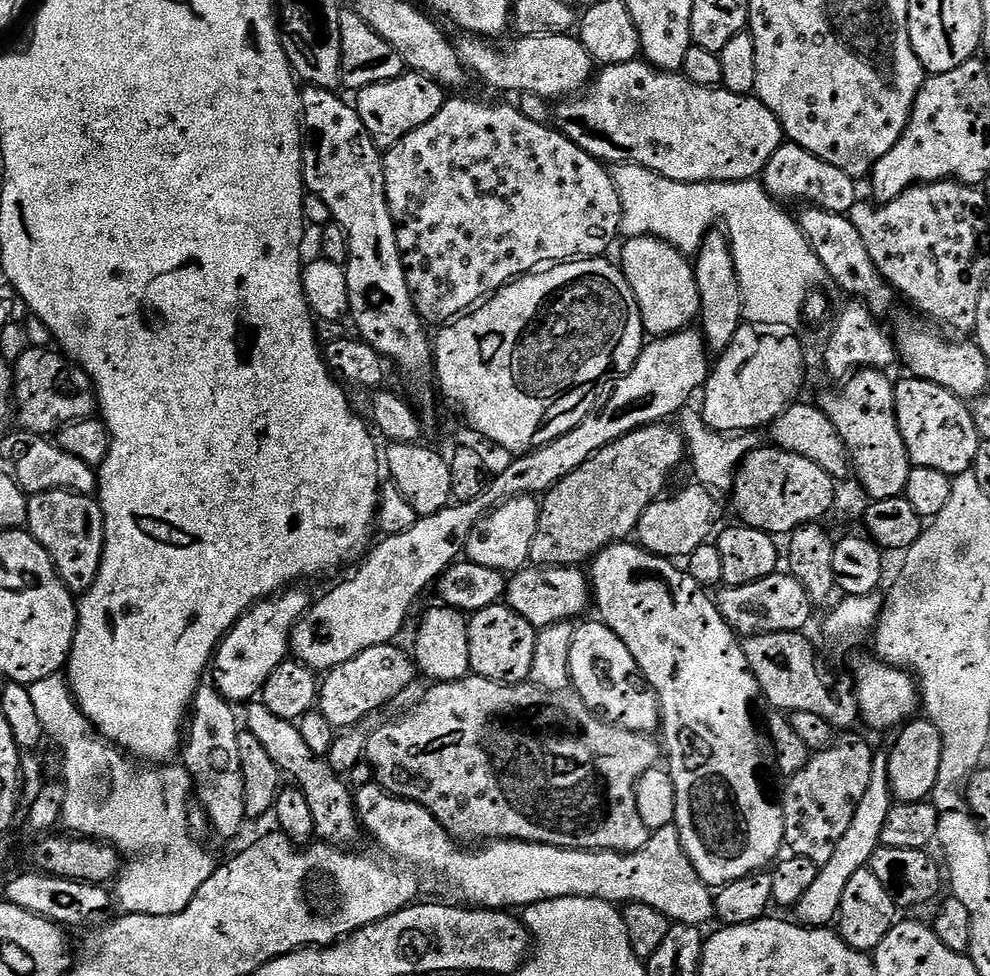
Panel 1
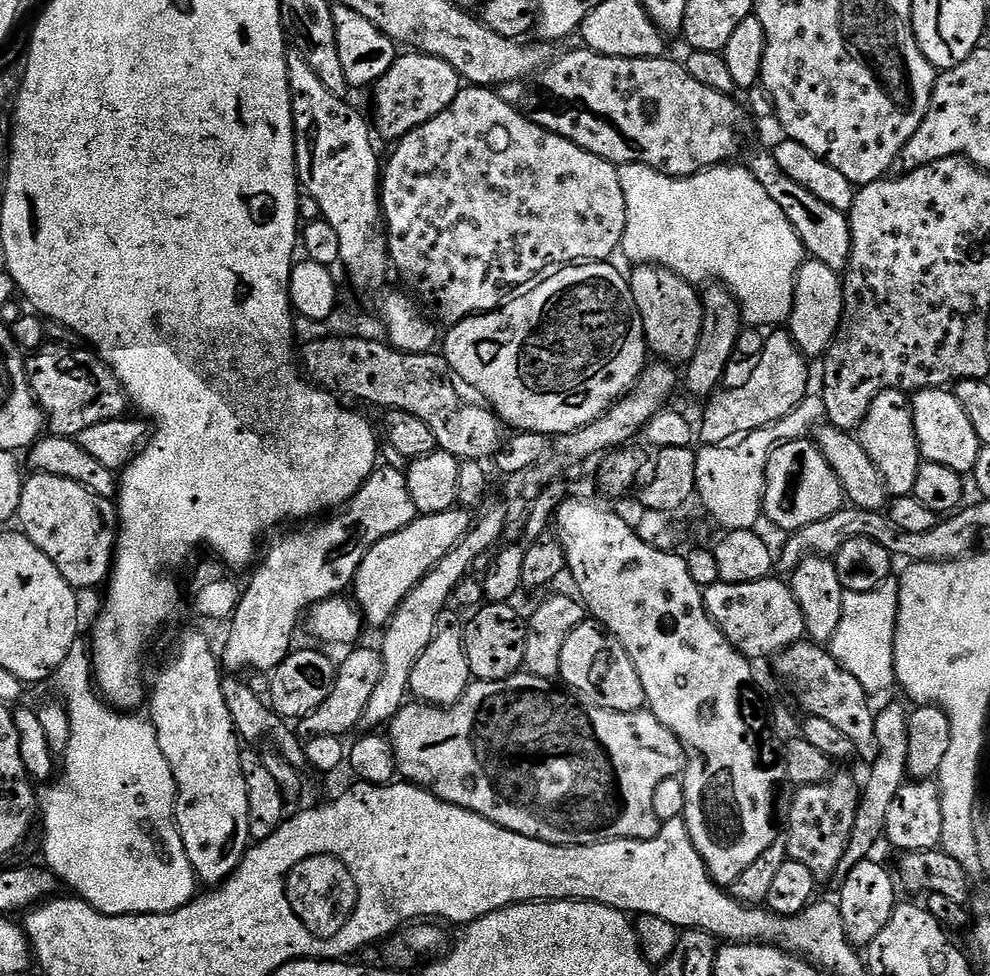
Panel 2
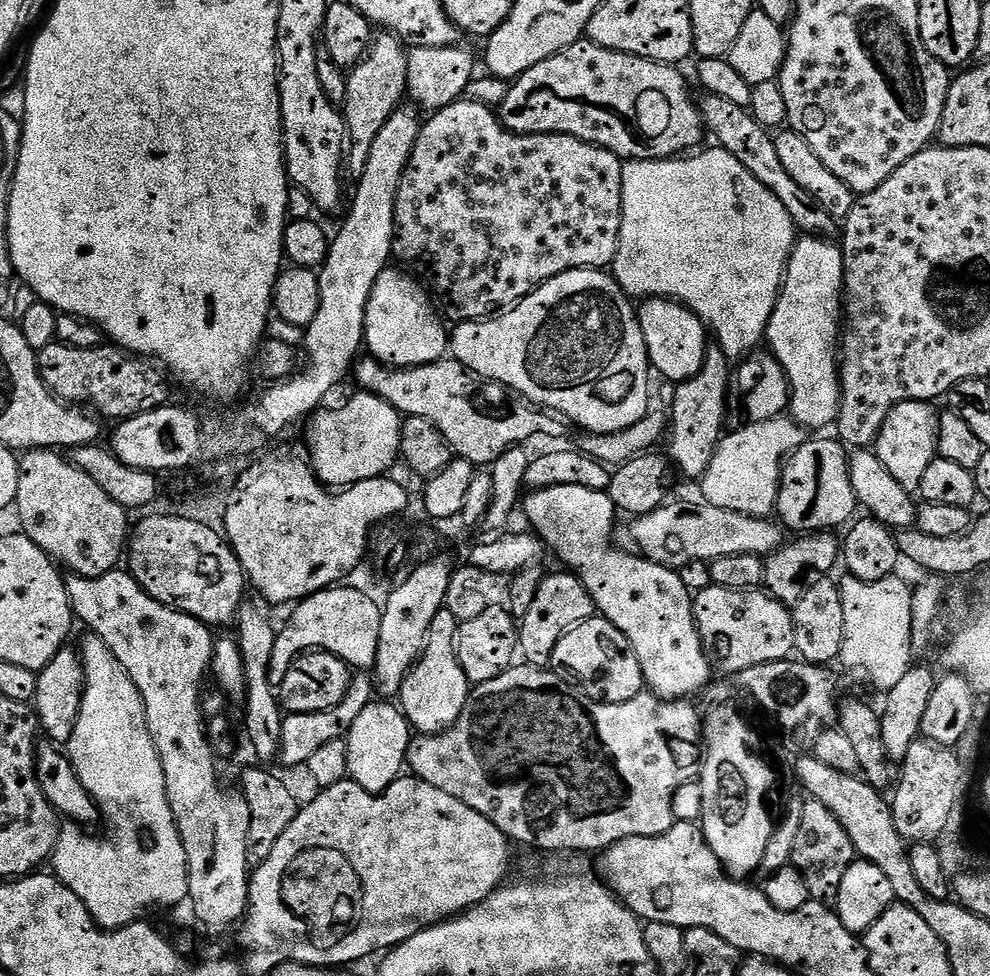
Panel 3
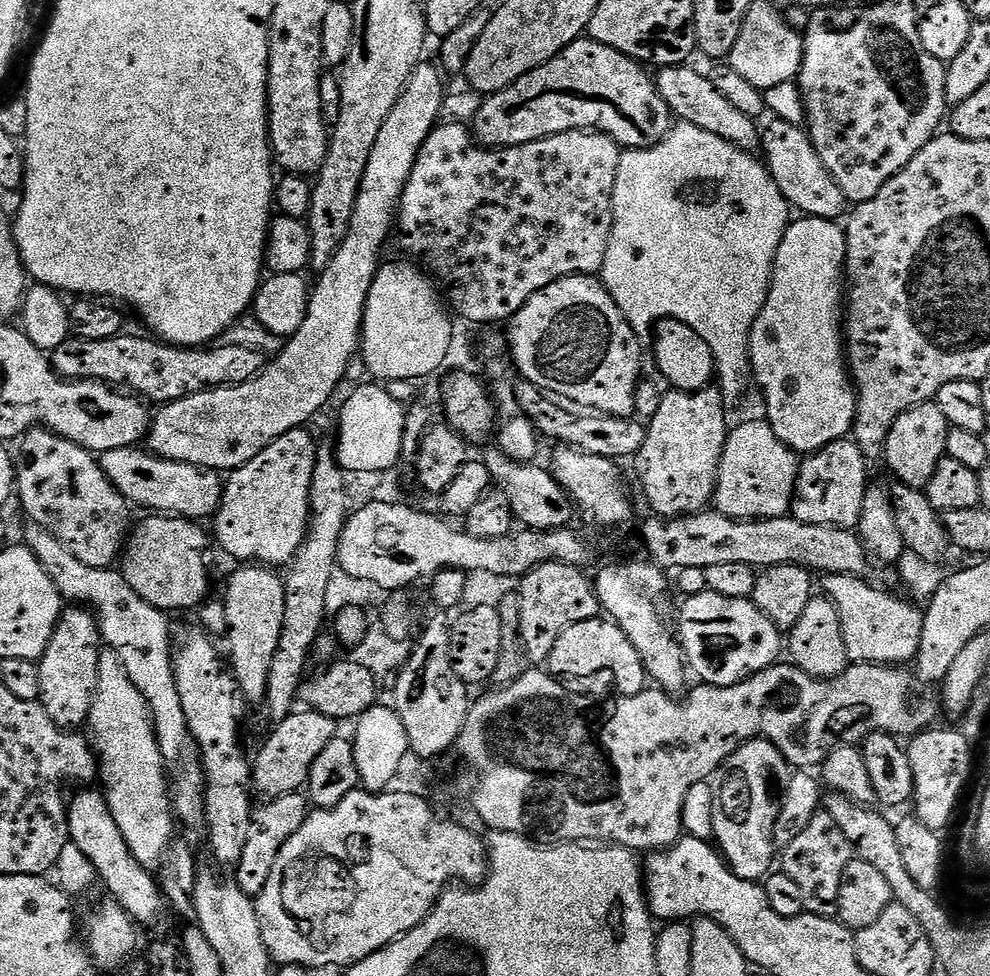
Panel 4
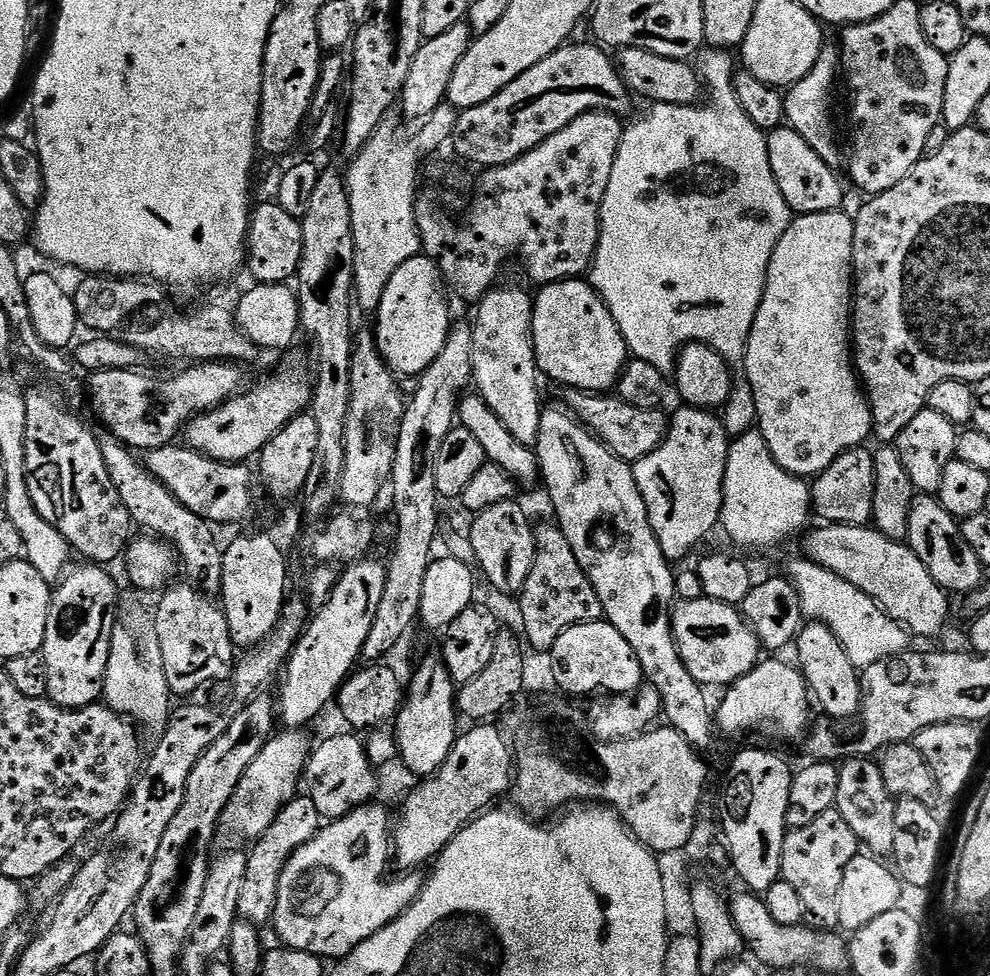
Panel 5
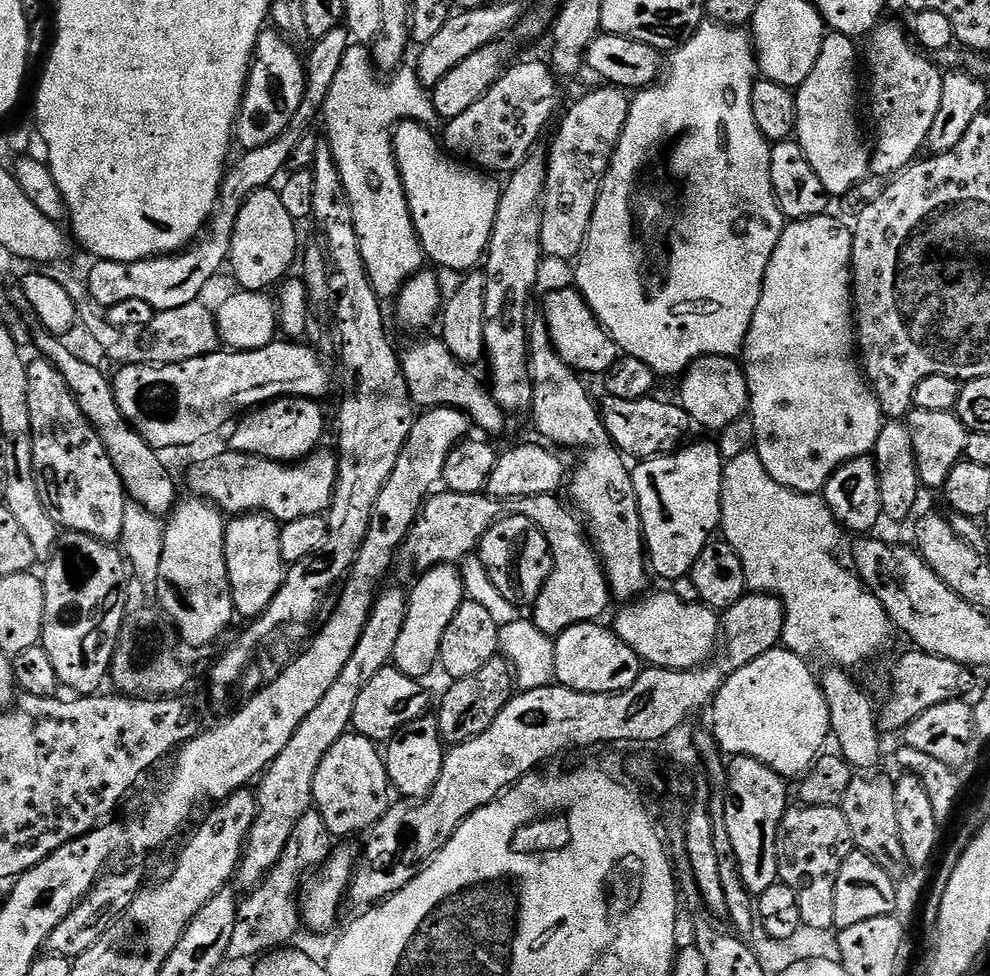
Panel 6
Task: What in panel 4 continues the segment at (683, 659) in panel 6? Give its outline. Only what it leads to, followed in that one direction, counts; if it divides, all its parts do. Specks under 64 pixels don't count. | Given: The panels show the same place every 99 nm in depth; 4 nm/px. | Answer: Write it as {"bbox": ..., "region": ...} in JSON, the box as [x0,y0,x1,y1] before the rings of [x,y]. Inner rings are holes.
{"bbox":[678,591,782,688],"region":[[[707,591],[687,597],[683,603],[678,639],[697,681],[723,688],[734,686],[781,659],[782,629],[750,598],[722,598],[722,594]]]}

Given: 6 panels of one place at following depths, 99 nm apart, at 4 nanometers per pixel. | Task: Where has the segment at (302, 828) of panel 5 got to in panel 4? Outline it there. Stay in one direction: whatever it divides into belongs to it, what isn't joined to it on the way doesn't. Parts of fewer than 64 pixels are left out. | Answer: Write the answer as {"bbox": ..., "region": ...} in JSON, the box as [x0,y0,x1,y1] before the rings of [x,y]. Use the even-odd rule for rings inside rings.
{"bbox":[234,792,310,898],"region":[[[287,792],[285,796],[273,796],[260,803],[253,807],[250,834],[246,834],[246,846],[242,848],[242,854],[234,866],[237,886],[253,898],[260,896],[266,882],[270,882],[270,870],[274,870],[274,862],[278,862],[282,846],[286,846],[286,842],[298,834],[298,826],[306,822],[310,811],[309,797],[300,792]]]}

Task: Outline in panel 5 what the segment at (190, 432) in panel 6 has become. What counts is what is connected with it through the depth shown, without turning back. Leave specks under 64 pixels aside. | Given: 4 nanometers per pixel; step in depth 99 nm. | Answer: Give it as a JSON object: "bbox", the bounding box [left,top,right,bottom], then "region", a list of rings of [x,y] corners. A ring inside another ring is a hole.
{"bbox":[87,362,244,450],"region":[[[200,362],[188,366],[185,372],[176,372],[173,376],[147,376],[144,370],[106,370],[94,372],[87,377],[88,392],[92,395],[92,408],[101,420],[103,431],[109,432],[118,442],[133,450],[151,450],[173,443],[181,435],[182,429],[189,420],[207,412],[209,408],[217,408],[231,396],[241,391],[244,376],[239,367],[232,362]]]}

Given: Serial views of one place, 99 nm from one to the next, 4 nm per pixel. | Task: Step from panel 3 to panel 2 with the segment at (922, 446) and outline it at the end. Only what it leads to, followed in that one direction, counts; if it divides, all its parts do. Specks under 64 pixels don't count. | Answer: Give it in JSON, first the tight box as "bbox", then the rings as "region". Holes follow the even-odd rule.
{"bbox":[858,388,922,497],"region":[[[889,388],[885,392],[879,392],[874,398],[874,402],[870,406],[866,418],[860,423],[858,439],[862,450],[866,450],[866,454],[870,454],[871,460],[874,461],[874,466],[878,466],[878,470],[886,482],[889,493],[893,497],[911,496],[914,484],[918,482],[918,470],[922,463],[922,457],[918,438],[914,432],[914,414],[912,413],[912,401],[909,393],[890,390]]]}

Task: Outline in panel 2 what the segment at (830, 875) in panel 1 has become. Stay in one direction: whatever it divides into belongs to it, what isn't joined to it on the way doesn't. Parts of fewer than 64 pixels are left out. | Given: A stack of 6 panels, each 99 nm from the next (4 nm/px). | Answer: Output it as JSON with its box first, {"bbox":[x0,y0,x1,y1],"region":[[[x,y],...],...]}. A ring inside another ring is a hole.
{"bbox":[840,704,910,874],"region":[[[888,704],[876,713],[874,734],[878,734],[878,758],[871,761],[868,772],[868,781],[863,781],[860,794],[860,805],[854,818],[854,834],[850,834],[850,846],[840,863],[840,872],[847,874],[858,866],[858,862],[869,859],[876,848],[876,843],[884,836],[886,814],[898,790],[909,779],[908,755],[910,754],[910,734],[908,733],[909,709],[904,709],[900,704]]]}

